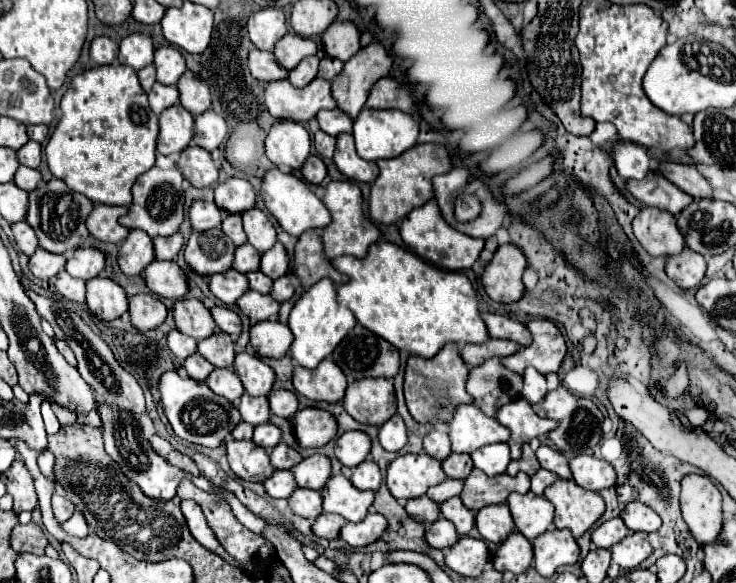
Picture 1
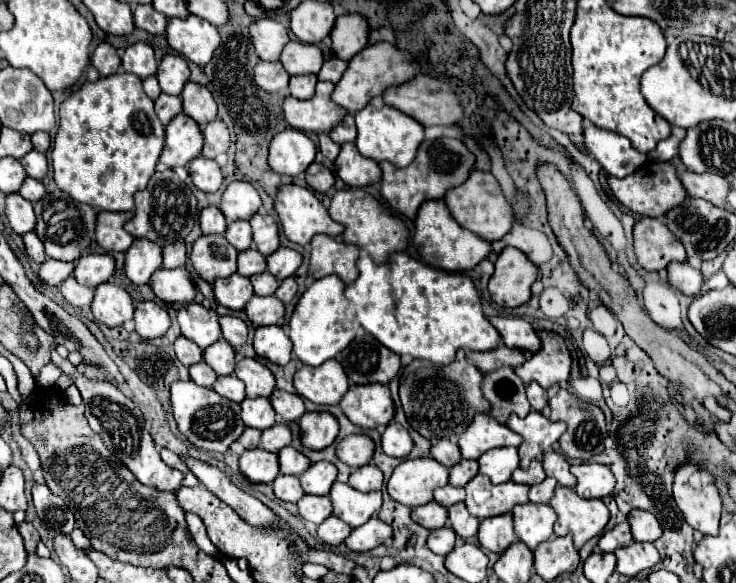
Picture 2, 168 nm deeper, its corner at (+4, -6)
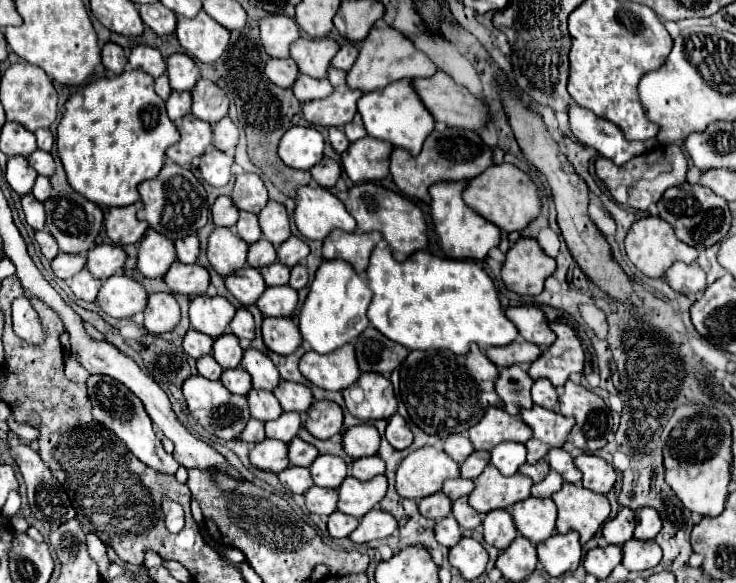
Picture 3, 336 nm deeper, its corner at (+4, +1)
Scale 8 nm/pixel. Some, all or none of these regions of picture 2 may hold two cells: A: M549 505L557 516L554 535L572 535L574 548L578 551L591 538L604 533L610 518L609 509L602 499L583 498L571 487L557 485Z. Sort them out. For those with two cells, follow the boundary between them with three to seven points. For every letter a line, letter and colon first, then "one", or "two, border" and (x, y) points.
A: one

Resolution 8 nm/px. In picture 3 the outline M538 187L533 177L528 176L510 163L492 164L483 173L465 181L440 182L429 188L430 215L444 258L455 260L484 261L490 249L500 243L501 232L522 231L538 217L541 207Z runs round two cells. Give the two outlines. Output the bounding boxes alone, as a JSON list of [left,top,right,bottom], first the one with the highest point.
[[462,162,542,232],[429,180,501,261]]

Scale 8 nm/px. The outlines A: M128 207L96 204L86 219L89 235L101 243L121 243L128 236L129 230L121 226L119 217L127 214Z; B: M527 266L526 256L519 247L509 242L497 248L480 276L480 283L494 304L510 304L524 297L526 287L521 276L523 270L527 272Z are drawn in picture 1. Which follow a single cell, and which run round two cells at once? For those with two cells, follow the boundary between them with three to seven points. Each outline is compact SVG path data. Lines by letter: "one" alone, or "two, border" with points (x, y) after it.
A: one
B: one

